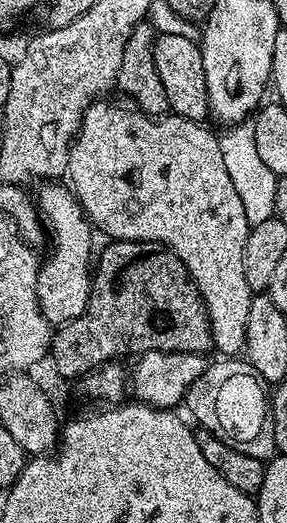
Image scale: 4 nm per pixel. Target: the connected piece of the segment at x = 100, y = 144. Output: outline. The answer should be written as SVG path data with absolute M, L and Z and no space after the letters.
M96 99L84 112L84 117L80 123L80 132L72 141L72 149L68 155L66 176L70 181L70 187L84 207L88 219L99 231L101 228L105 232L105 237L113 240L135 240L153 246L163 246L182 261L204 299L212 327L212 343L215 351L224 358L235 357L244 347L246 317L250 315L250 302L254 295L250 290L250 282L246 282L246 270L242 267L242 254L246 250L246 238L250 225L246 218L246 210L242 207L242 201L238 199L238 190L234 190L234 182L230 182L230 173L226 171L226 161L222 158L220 136L217 133L212 133L210 129L204 128L208 126L198 120L187 120L175 114L165 114L159 118L153 118L135 106L129 106L127 103L124 103L125 105L115 104L114 101L108 99Z

